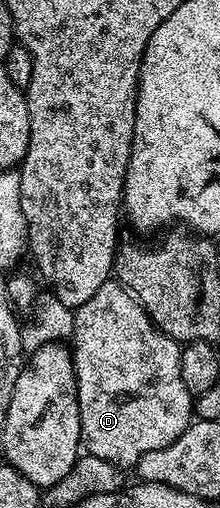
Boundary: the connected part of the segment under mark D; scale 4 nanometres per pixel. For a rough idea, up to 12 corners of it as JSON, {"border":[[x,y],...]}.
{"border":[[118,280],[75,311],[86,453],[134,467],[193,421],[181,346]]}

